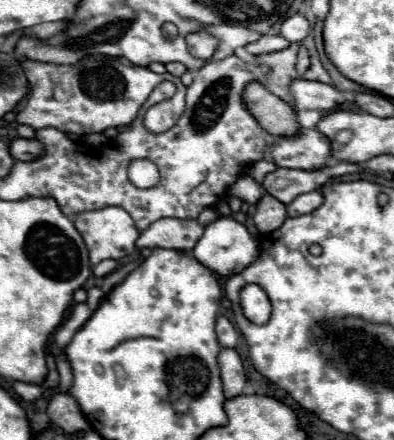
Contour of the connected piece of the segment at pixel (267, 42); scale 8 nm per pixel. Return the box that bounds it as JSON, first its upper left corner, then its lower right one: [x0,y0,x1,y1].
[245,36,289,56]

